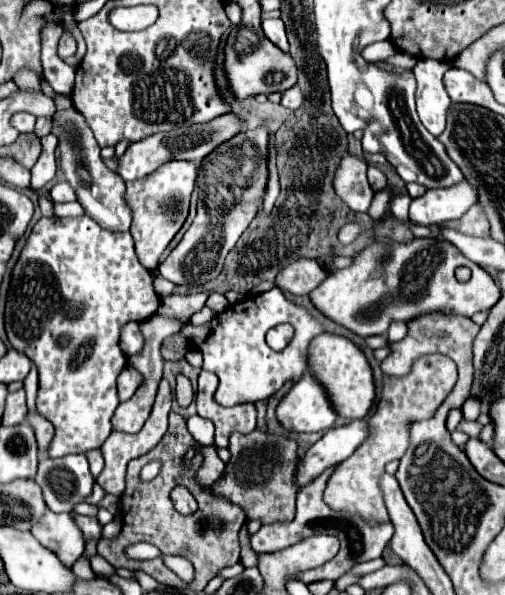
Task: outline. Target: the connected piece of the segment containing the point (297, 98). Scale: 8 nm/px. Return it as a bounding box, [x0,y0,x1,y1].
[281,85,303,111]

